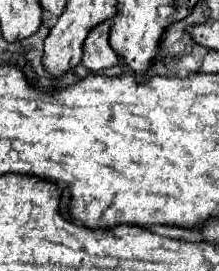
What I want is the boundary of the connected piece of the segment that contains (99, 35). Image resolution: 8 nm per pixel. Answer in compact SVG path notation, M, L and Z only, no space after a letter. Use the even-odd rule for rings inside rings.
M109 20L95 26L83 44L83 66L91 72L101 72L119 64L117 54L109 46L109 28Z

